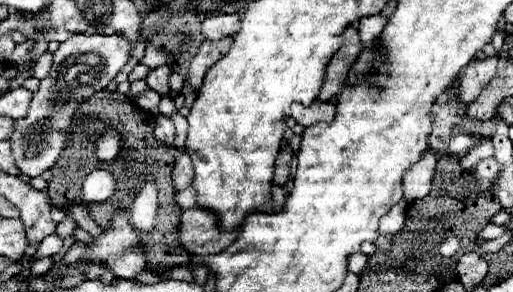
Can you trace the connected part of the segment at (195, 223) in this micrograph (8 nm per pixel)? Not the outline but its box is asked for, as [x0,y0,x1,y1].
[178,207,238,255]

